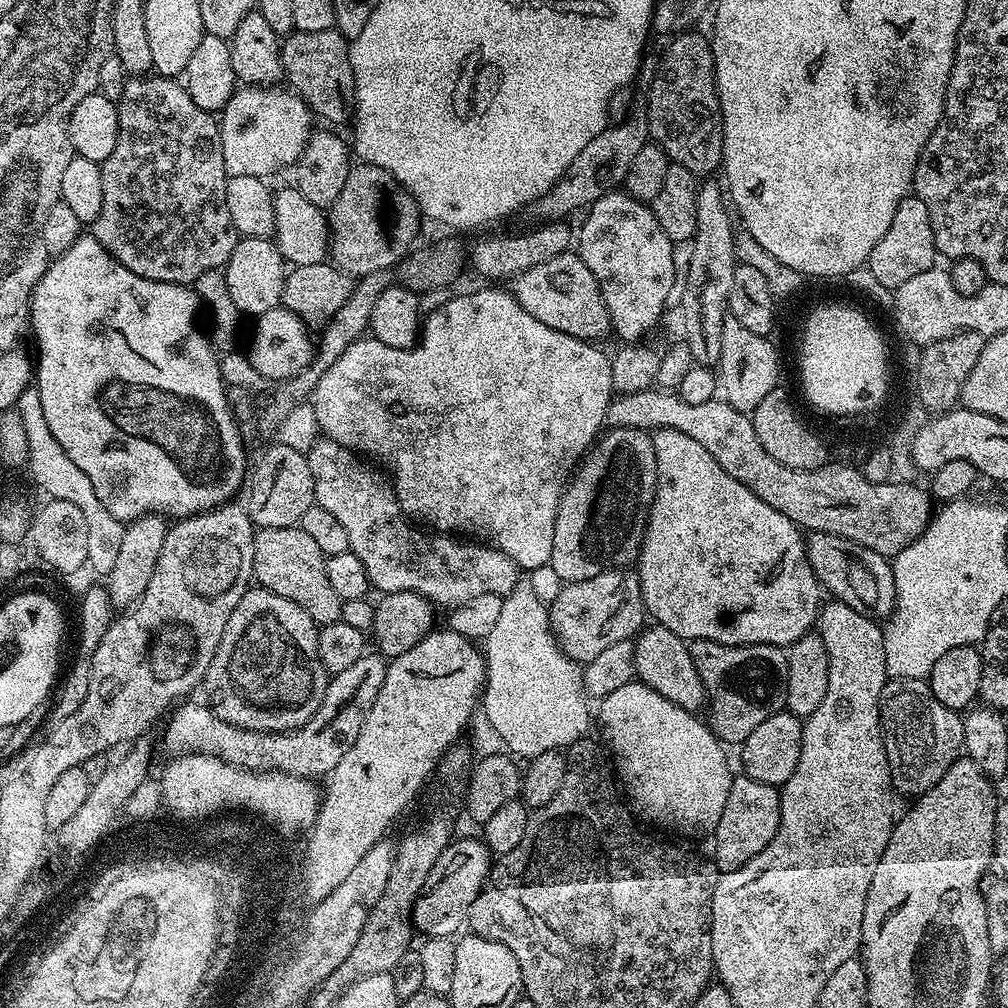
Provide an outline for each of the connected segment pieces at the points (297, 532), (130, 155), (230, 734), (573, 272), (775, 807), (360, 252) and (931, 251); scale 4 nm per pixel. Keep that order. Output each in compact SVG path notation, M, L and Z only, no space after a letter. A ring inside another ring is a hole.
M299 526L295 528L262 528L254 538L254 566L252 575L261 588L270 590L282 598L290 598L318 626L333 624L340 618L342 601L330 587L326 575L326 557L322 550L310 539L310 534Z
M145 74L128 79L122 90L122 98L118 101L118 146L114 146L114 154L106 158L100 165L102 170L102 214L90 226L91 235L102 242L102 246L126 270L134 270L142 278L150 278L158 282L170 282L171 284L195 285L196 280L206 270L215 268L223 269L228 263L230 254L234 254L234 246L238 239L238 233L234 222L230 222L230 209L226 207L226 182L229 175L222 158L222 142L220 141L220 126L217 117L213 113L202 110L202 106L194 106L194 98L184 88L179 79L171 76L158 76Z
M366 654L358 658L354 666L329 679L318 710L314 710L310 722L295 732L246 730L217 720L207 703L177 703L171 709L172 717L164 728L164 748L169 757L182 756L185 752L201 752L222 758L239 768L271 770L309 778L327 777L334 766L342 762L346 750L354 746L354 738L358 738L362 722L366 722L366 714L370 714L370 706L374 706L374 698L378 698L378 690L382 690L387 669L385 657L379 654Z
M569 250L561 256L550 258L550 262L530 266L511 281L510 291L526 314L534 314L534 318L550 326L550 330L558 330L589 342L600 342L604 335L612 332L610 314L606 310L598 282L575 251Z
M743 774L737 775L730 786L730 794L726 794L726 806L722 810L722 818L718 818L718 826L714 833L716 839L716 856L714 863L720 872L738 870L754 854L766 850L770 838L778 830L780 821L780 788L766 782L754 782L754 778Z
M373 164L357 165L349 167L338 198L334 198L326 212L331 263L353 278L374 274L374 270L386 272L399 265L417 243L422 221L415 198L390 173Z
M909 194L898 202L898 210L894 210L894 219L890 222L890 230L878 238L878 246L870 250L866 267L879 282L891 290L902 286L902 282L922 274L922 270L930 270L937 263L938 253L934 242L934 230L930 226L930 210L926 210L926 202L914 194Z

